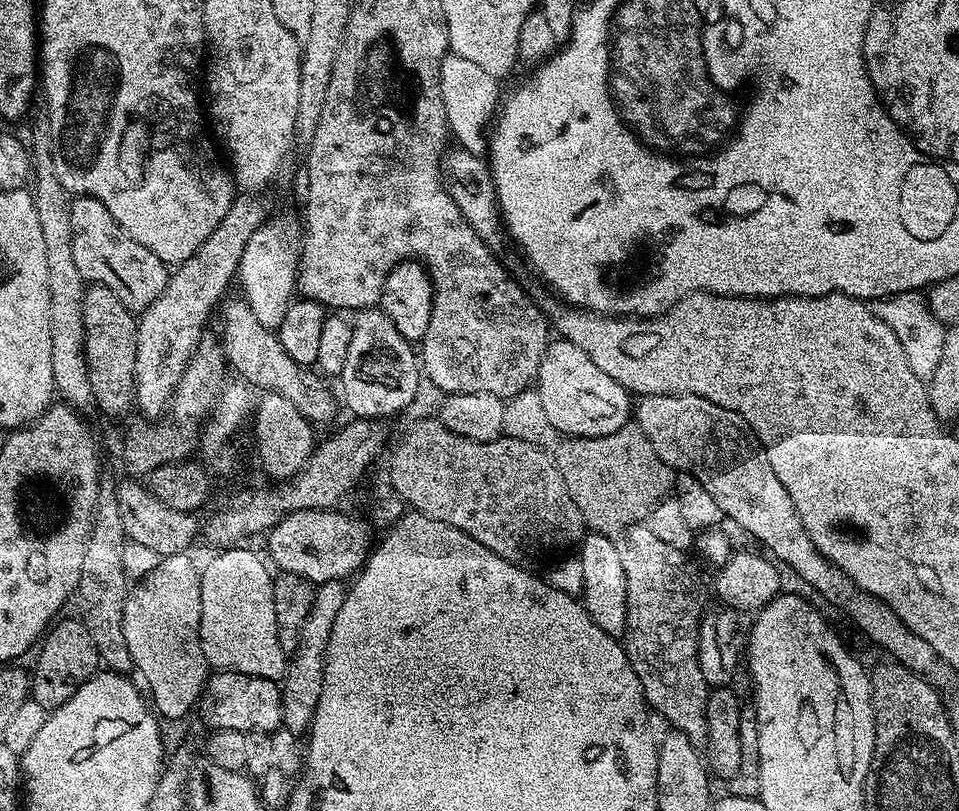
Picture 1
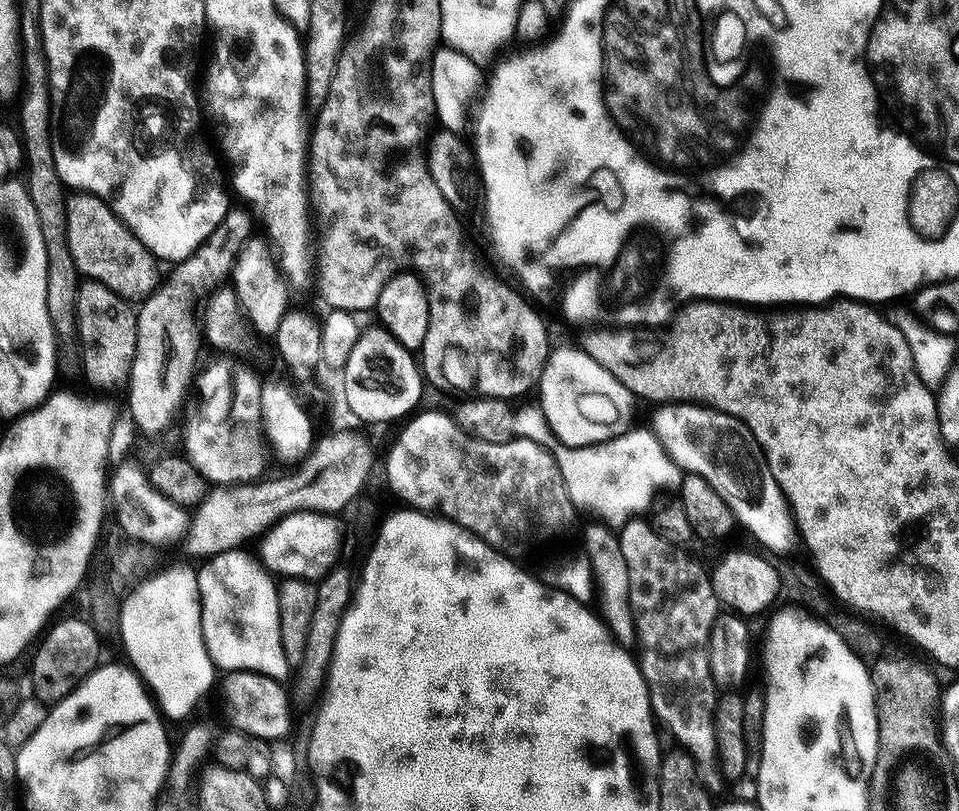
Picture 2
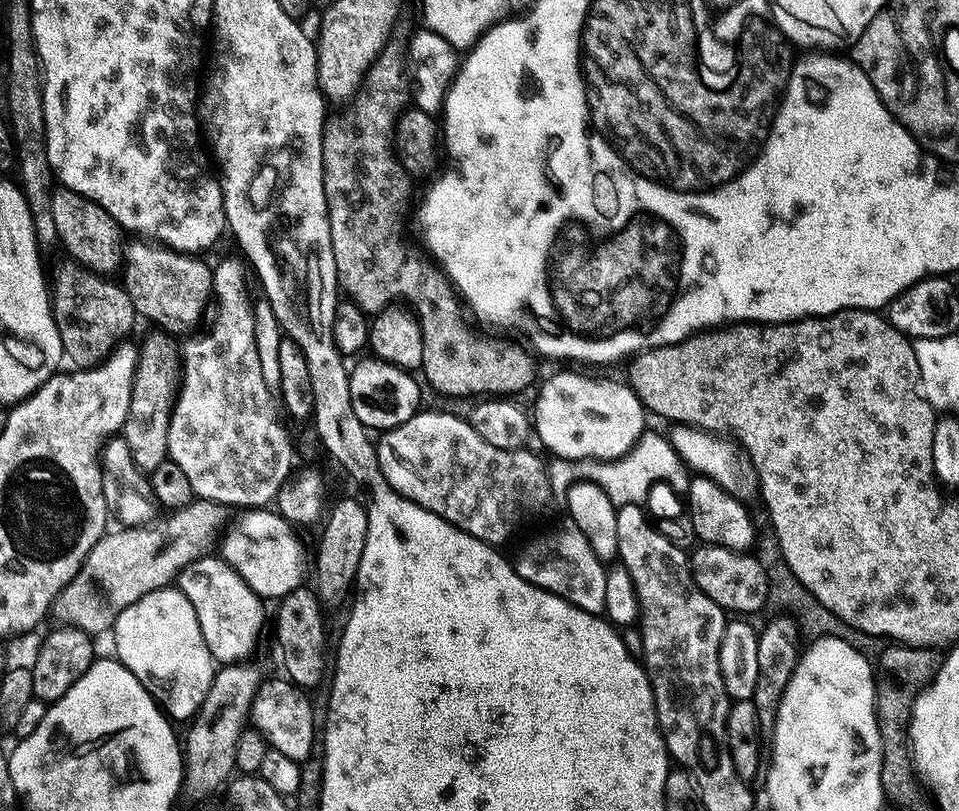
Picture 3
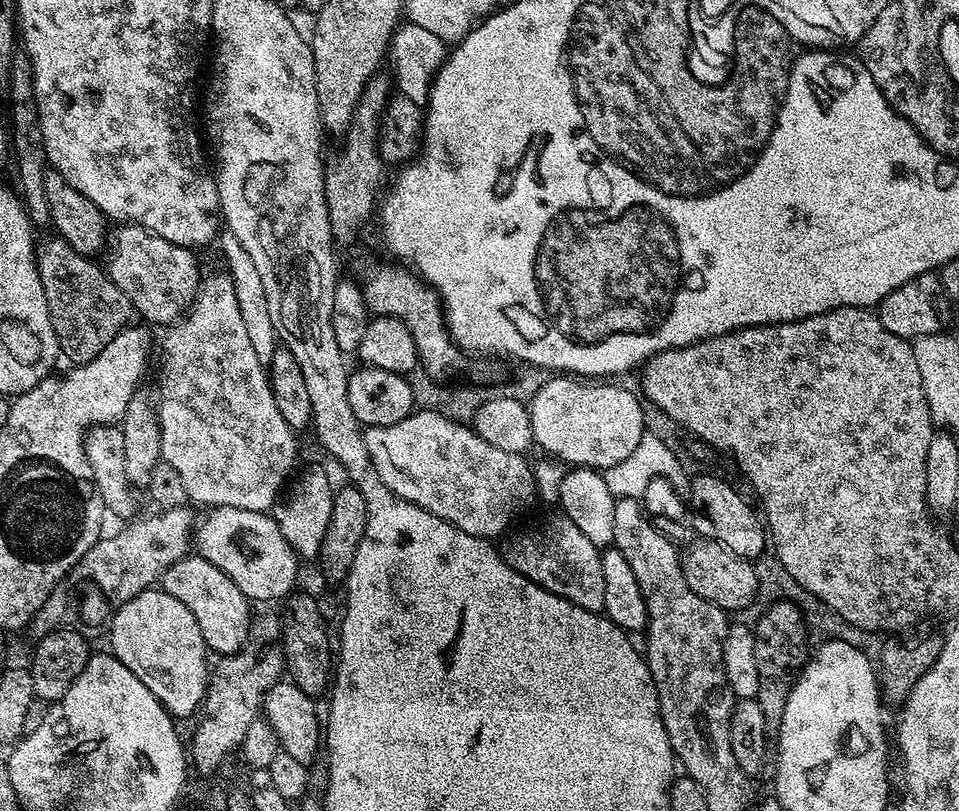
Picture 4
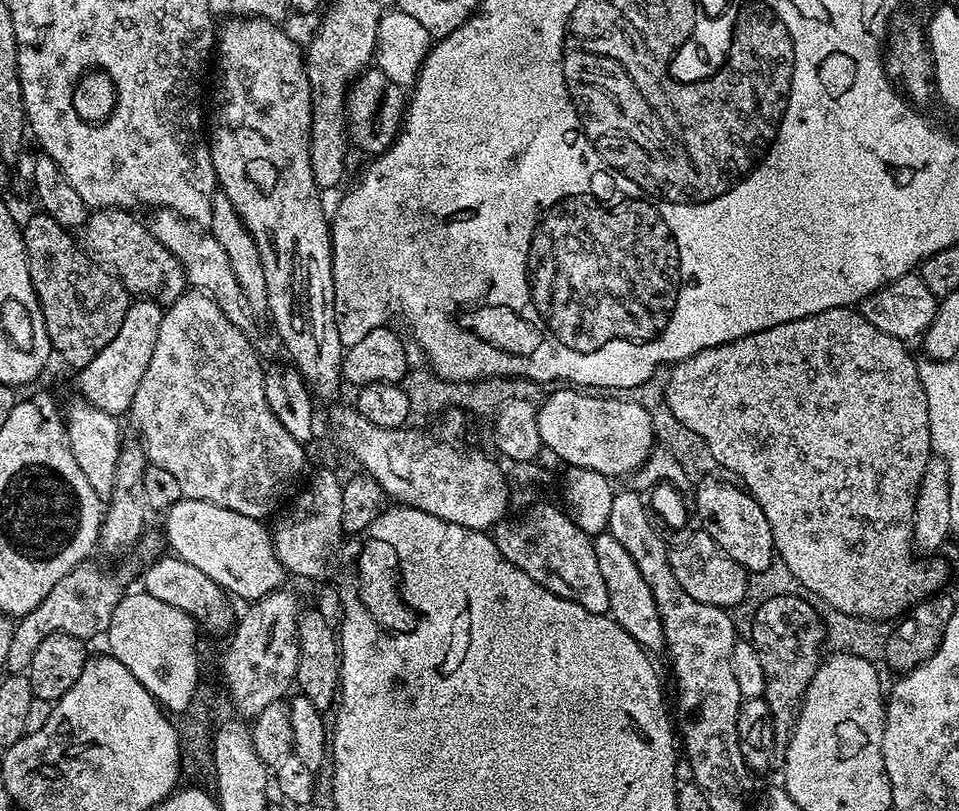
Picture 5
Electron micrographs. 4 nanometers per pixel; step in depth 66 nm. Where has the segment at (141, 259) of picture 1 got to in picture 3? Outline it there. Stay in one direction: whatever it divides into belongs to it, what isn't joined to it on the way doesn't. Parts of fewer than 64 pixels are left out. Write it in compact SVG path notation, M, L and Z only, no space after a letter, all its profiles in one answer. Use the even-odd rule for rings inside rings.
M57 187L51 198L51 213L59 243L63 244L75 263L103 276L113 275L123 265L123 231L116 220L110 217L97 203L72 191Z

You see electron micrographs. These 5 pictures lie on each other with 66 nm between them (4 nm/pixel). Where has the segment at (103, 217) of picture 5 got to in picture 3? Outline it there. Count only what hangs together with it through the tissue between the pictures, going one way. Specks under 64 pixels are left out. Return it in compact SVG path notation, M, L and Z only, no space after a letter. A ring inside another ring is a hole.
M136 242L130 243L123 249L122 286L130 298L130 302L136 308L137 317L153 320L157 329L163 330L169 334L176 332L191 333L196 323L204 316L204 307L207 306L208 300L213 299L212 274L213 269L207 268L203 264L203 259L187 252L176 252L172 248L163 247L155 242Z

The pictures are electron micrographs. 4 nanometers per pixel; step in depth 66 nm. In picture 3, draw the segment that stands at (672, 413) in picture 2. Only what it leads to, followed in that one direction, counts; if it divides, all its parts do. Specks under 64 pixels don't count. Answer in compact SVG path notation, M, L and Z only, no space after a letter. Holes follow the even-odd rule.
M681 424L670 432L672 448L693 473L708 476L722 490L726 490L736 500L751 502L757 499L760 491L760 475L756 472L750 454L743 444L724 434L717 434L691 424Z

